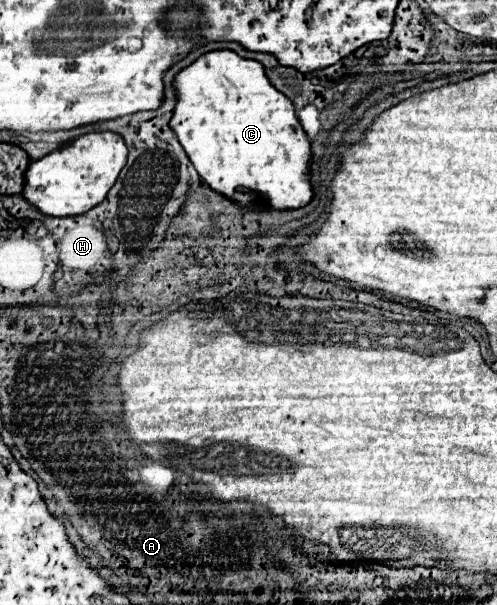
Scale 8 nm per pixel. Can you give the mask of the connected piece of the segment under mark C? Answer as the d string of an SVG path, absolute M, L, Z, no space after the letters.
M230 50L208 52L192 66L184 68L174 84L178 102L170 124L204 184L236 202L240 208L254 208L260 204L274 210L296 210L310 204L314 198L310 184L310 140L296 118L296 108L292 108L286 96L280 96L280 92L272 88L260 62L244 60Z

